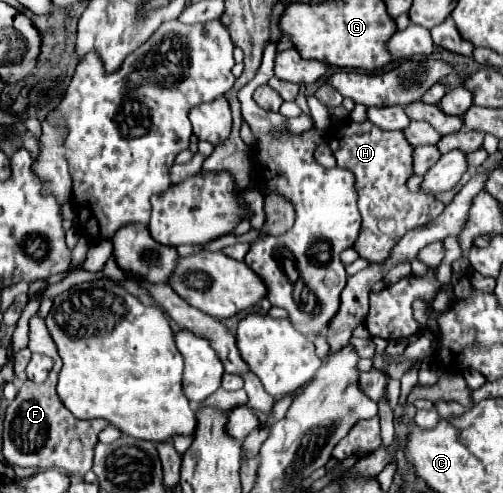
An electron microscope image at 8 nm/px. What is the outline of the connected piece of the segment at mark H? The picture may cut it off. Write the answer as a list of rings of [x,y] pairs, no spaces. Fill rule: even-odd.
[[[347,121],[327,137],[327,145],[333,151],[337,165],[355,175],[359,211],[363,217],[355,249],[367,261],[385,265],[393,247],[407,231],[433,221],[443,211],[445,205],[435,197],[427,197],[425,193],[411,193],[407,189],[407,179],[413,175],[415,147],[405,139],[403,131],[381,131],[371,121]]]

